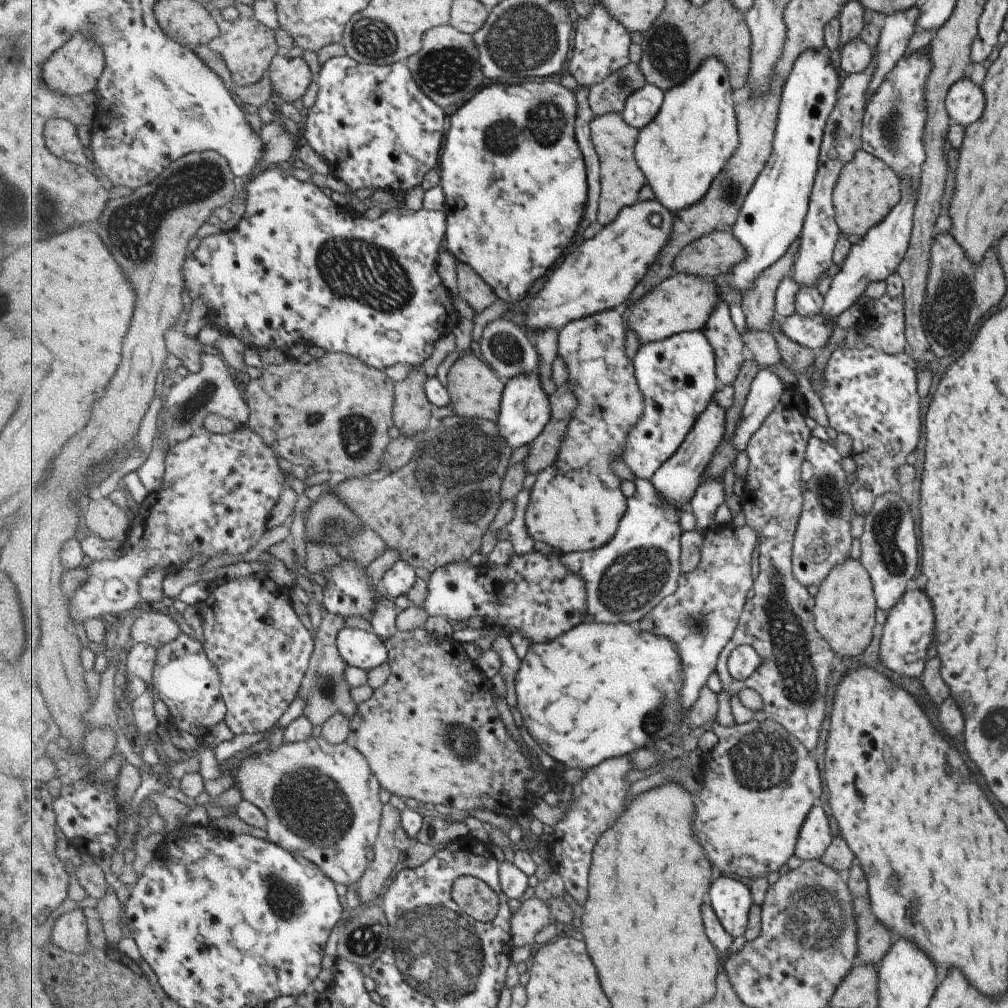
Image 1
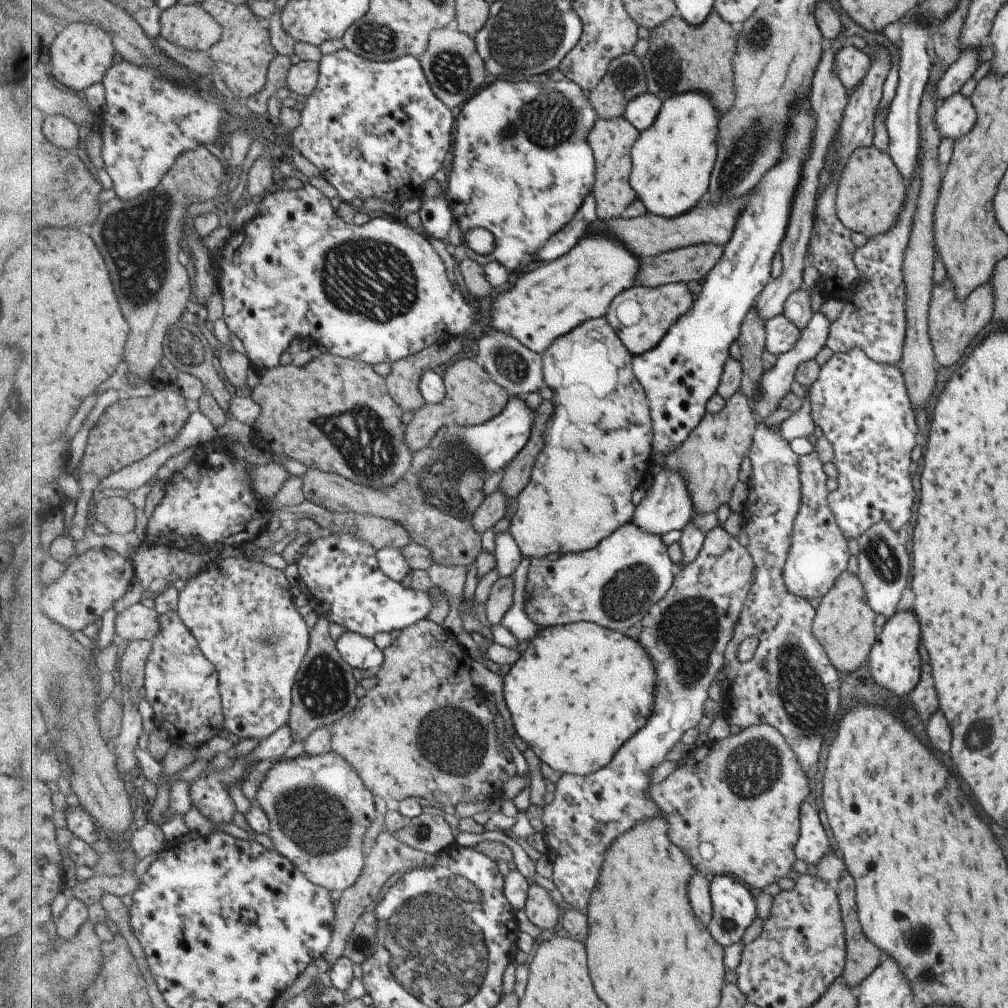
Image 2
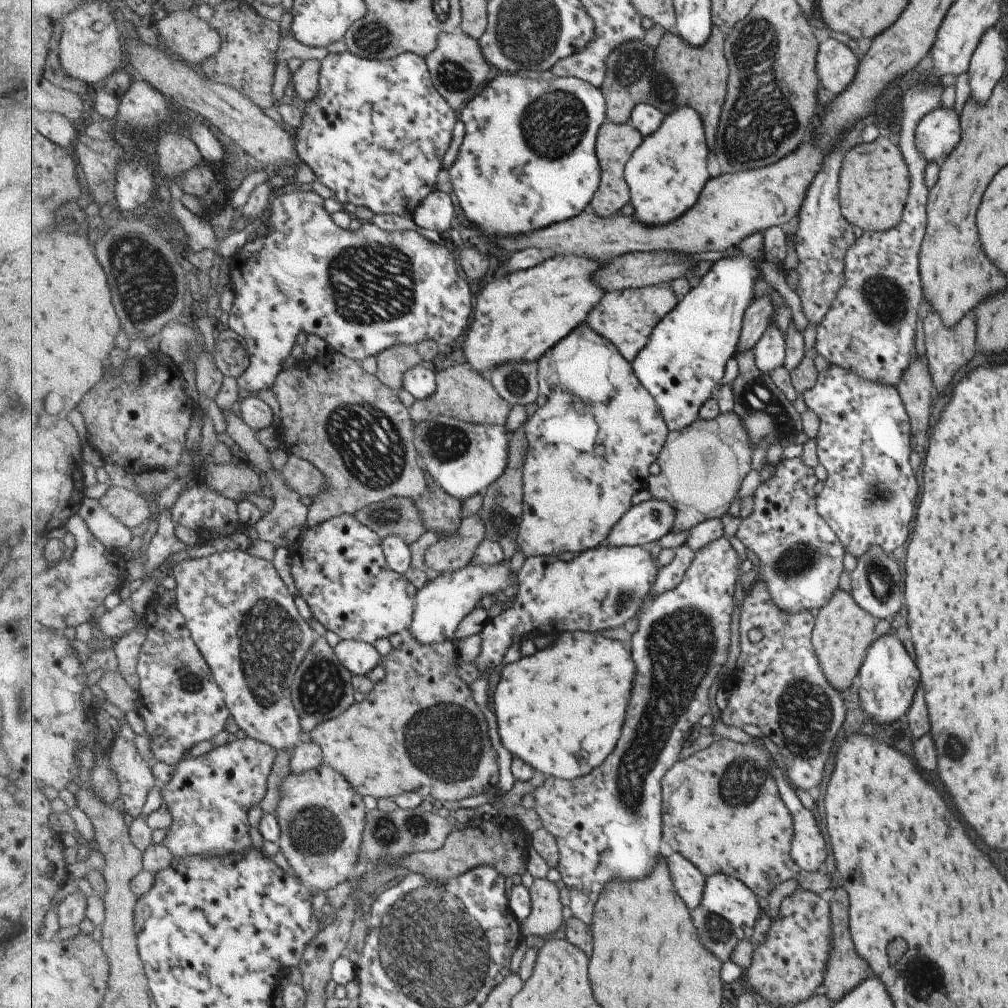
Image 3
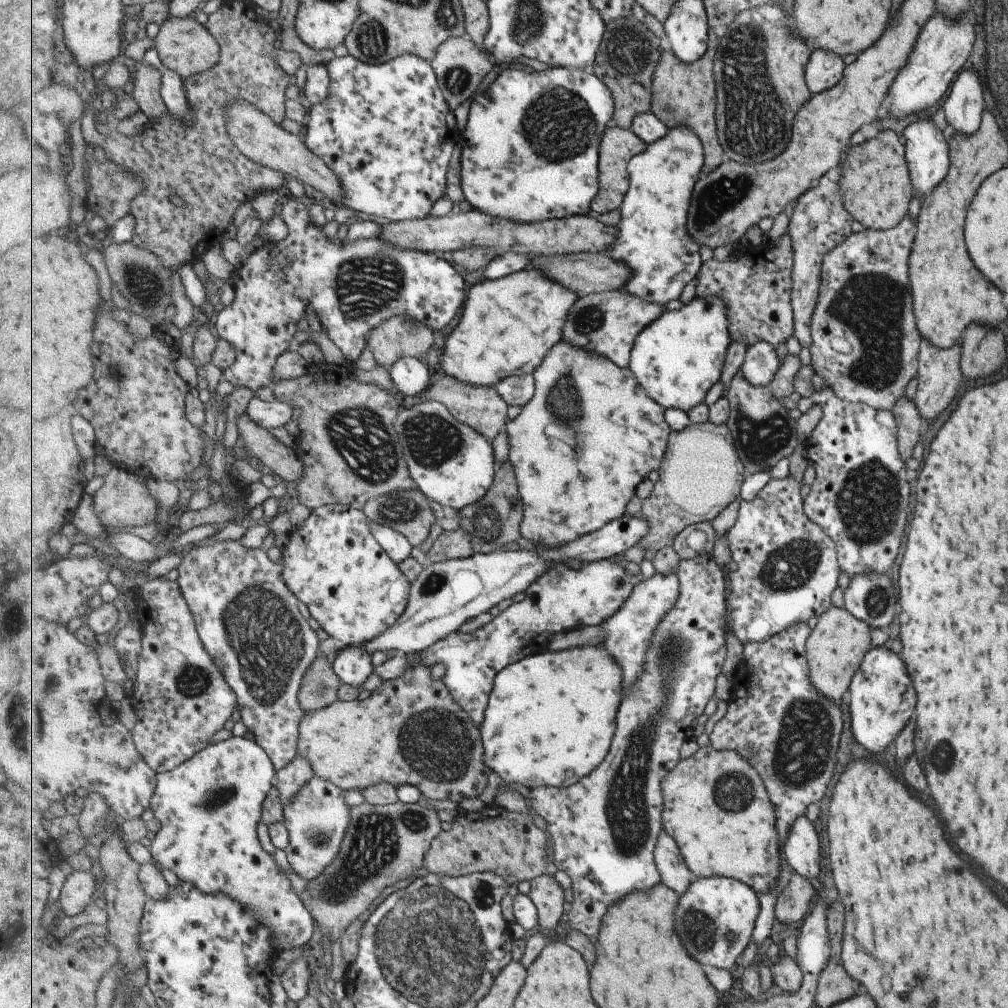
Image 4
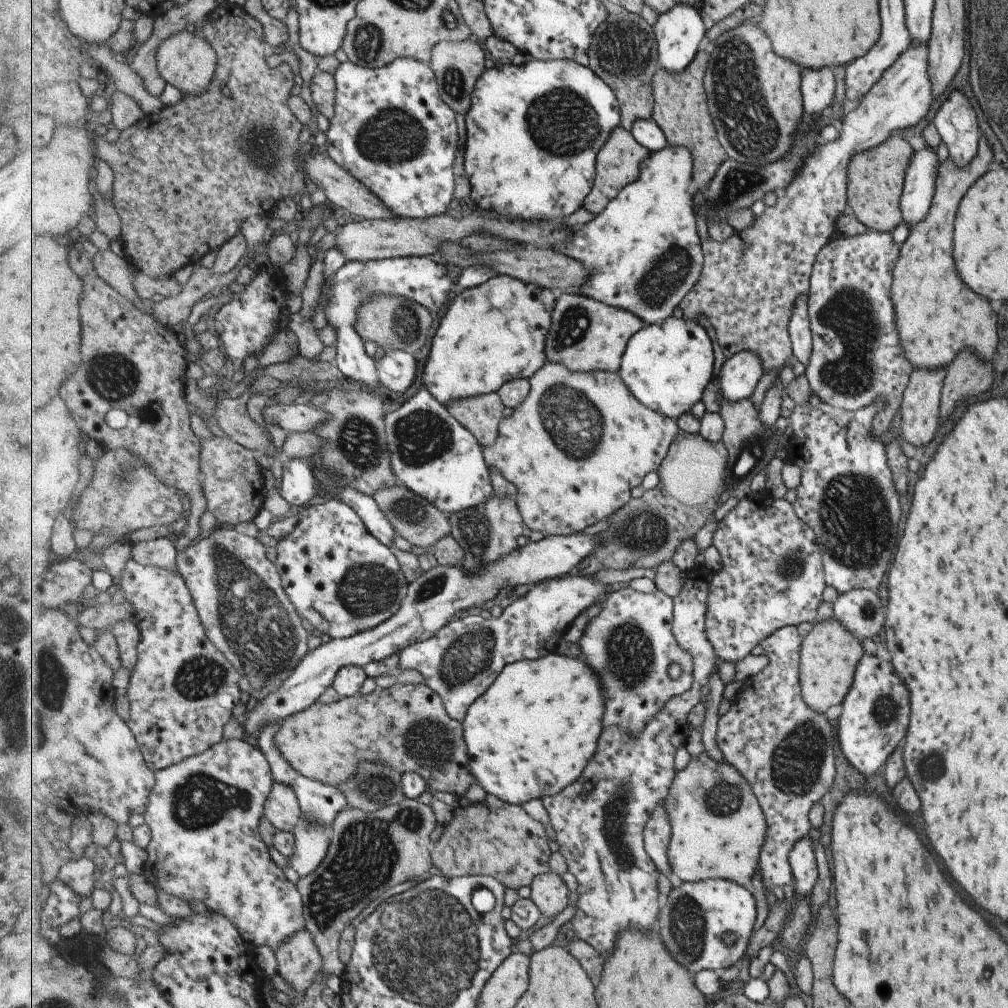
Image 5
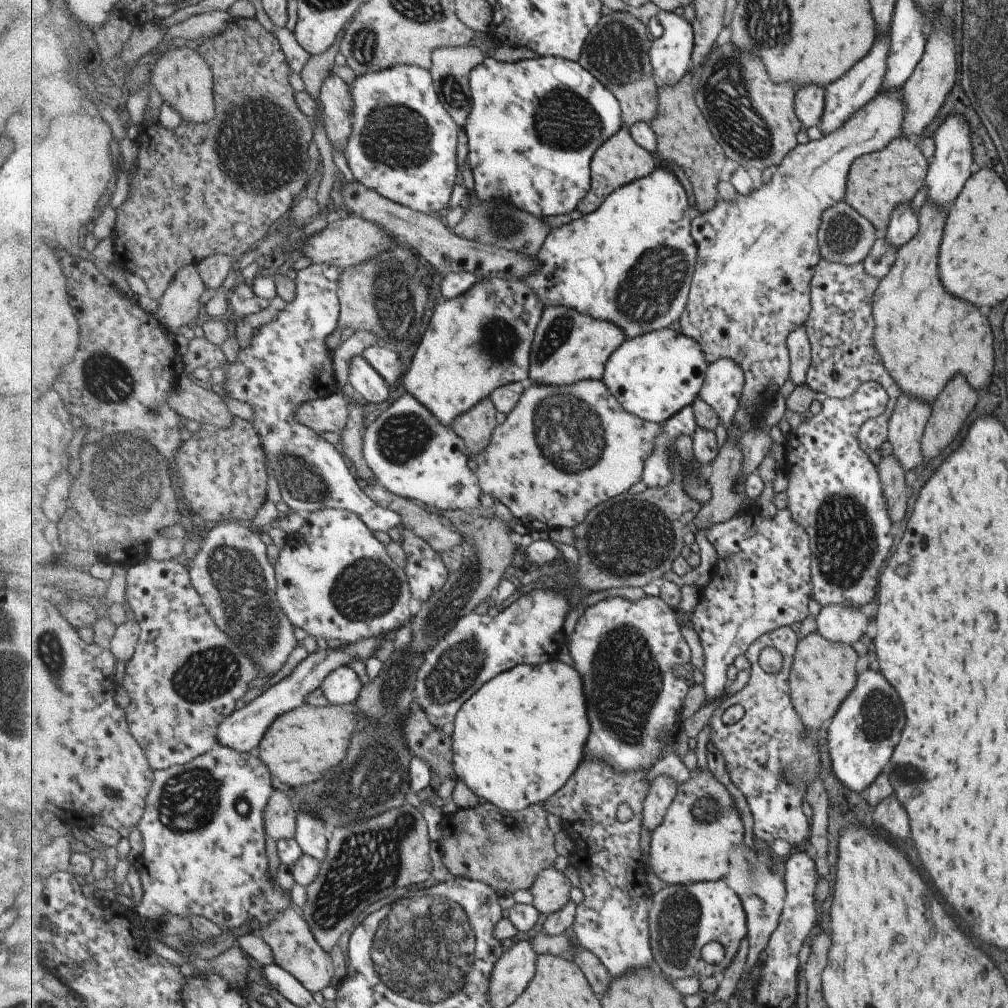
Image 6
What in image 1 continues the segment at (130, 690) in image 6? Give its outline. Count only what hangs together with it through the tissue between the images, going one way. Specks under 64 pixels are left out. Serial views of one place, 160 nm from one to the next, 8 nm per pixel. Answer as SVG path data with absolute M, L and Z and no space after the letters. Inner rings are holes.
M181 633L176 641L166 644L158 651L154 670L153 688L164 704L169 708L171 718L176 728L193 733L199 739L208 739L207 732L211 726L225 722L228 706L222 695L222 680L217 665L209 658L208 652L199 640L189 634Z

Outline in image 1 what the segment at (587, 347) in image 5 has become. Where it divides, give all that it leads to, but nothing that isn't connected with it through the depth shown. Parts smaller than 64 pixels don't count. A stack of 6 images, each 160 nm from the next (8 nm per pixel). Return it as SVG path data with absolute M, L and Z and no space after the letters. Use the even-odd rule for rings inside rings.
M677 273L637 303L626 304L628 309L623 315L627 328L635 329L641 344L647 344L683 331L702 331L720 301L721 292L713 279L691 273Z

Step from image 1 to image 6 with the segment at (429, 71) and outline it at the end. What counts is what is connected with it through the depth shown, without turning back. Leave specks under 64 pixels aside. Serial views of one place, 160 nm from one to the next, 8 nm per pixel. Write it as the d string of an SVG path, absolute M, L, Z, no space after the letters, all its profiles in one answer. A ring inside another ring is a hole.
M473 44L471 46L443 47L433 51L430 71L435 80L437 92L439 92L440 99L447 106L448 111L452 113L452 117L462 127L467 124L467 119L473 110L473 95L470 85L471 71L486 58L487 54Z

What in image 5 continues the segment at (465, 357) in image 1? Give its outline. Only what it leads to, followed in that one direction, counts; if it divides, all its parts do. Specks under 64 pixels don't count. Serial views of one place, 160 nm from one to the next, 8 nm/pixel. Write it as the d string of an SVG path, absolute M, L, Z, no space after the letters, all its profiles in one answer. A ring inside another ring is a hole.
M498 391L466 399L457 399L446 404L453 416L456 416L456 419L461 421L461 424L464 424L465 428L468 428L485 448L492 447L499 438L500 424L505 418L505 406L506 404Z

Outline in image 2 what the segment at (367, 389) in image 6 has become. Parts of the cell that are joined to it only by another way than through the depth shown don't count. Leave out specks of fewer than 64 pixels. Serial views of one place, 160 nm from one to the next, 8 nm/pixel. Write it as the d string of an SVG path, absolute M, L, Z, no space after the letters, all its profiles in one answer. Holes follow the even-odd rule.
M309 183L295 190L279 188L279 190L273 193L269 192L260 198L255 218L241 230L231 233L220 253L214 255L212 263L217 269L214 274L219 280L218 284L220 285L220 291L223 293L226 308L224 320L227 322L231 333L236 335L243 343L246 355L255 370L257 368L259 370L271 370L281 366L281 363L279 363L281 362L281 354L287 352L289 344L297 336L309 339L311 342L323 344L323 346L327 347L328 352L333 355L365 361L375 367L377 364L383 363L391 365L397 360L403 360L403 358L408 358L409 355L424 351L431 344L449 342L449 340L455 339L456 336L463 335L469 330L469 326L475 320L474 302L467 303L463 292L459 290L456 284L451 284L449 274L447 274L447 266L445 266L443 258L439 256L439 252L433 248L433 244L429 243L428 238L440 240L449 236L449 228L456 220L447 200L439 196L435 198L423 196L423 206L421 206L421 210L417 210L423 234L418 232L417 229L408 226L404 220L395 215L373 215L371 220L364 225L355 225L354 223L345 222L339 216L335 216L335 210L331 206L331 199Z

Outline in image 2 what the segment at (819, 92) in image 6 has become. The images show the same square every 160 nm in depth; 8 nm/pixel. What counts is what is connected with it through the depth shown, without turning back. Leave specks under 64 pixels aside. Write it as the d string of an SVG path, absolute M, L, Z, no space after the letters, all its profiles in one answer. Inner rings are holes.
M845 44L835 53L834 69L845 91L851 91L866 75L869 63L870 58L864 50L859 50L850 44Z

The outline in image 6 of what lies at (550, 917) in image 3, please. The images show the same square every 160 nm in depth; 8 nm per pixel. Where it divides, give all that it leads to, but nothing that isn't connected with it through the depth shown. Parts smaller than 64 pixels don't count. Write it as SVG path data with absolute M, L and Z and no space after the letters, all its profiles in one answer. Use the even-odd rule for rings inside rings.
M554 867L541 872L530 889L534 896L534 905L539 912L551 915L569 904L571 896L569 878Z

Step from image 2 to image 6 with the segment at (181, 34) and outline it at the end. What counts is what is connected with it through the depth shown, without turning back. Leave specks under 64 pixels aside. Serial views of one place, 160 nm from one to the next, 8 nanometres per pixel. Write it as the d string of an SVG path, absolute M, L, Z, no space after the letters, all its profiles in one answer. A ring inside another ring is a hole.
M185 45L171 47L162 54L152 72L151 87L159 89L164 100L183 115L183 121L198 126L215 118L214 70L199 50L193 50L193 48L188 48Z

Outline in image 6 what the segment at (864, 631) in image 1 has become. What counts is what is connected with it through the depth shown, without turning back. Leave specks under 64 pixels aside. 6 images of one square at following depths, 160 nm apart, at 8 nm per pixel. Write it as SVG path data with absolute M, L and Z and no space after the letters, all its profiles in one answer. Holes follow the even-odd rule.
M815 631L797 640L789 680L791 701L797 714L801 716L804 729L815 734L819 726L835 714L856 681L857 658L851 645L830 641Z

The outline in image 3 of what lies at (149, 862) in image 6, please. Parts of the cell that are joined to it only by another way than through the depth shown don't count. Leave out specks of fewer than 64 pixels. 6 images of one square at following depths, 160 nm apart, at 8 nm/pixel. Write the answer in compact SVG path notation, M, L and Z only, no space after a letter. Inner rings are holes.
M249 736L235 739L224 746L217 747L207 754L185 759L175 767L171 780L163 788L162 796L172 812L173 822L163 840L175 857L186 857L211 853L246 853L253 846L249 836L247 812L253 804L260 803L268 791L268 780L278 757L278 748L272 744L255 740Z

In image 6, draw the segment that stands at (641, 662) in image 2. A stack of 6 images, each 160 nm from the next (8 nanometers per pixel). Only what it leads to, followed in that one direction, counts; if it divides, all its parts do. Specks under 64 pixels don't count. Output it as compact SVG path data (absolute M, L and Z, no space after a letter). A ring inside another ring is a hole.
M557 660L549 661L540 665L522 664L515 668L503 672L499 676L489 680L481 690L473 695L457 715L453 738L454 738L454 765L456 773L467 788L474 792L477 796L482 796L489 803L496 804L497 807L509 812L521 812L524 808L537 803L545 803L546 800L554 797L576 774L577 769L584 760L586 745L588 744L589 735L592 734L591 722L589 722L589 714L587 714L587 698L585 698L585 686L583 686L583 678L574 666L569 666L565 662L557 662Z

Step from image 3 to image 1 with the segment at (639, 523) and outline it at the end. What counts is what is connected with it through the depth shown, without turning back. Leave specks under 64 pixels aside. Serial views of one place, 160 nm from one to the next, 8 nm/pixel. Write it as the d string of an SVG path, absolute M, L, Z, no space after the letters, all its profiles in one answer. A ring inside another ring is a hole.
M713 399L705 412L697 419L696 426L689 432L680 450L653 475L651 481L660 495L670 503L677 505L681 512L689 509L689 502L700 487L702 475L714 459L716 450L726 438L727 417L728 410Z

